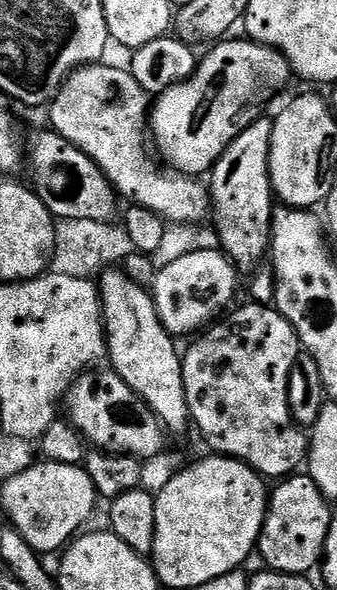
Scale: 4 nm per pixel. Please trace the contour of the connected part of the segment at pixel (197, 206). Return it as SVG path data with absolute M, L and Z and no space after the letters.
M92 64L80 66L71 71L63 82L63 87L55 93L49 103L51 110L50 129L57 131L62 138L69 140L81 152L85 152L105 172L116 195L120 199L128 198L128 203L149 208L160 214L171 224L189 222L199 224L208 217L211 210L211 195L208 187L203 186L198 177L172 172L170 169L158 170L151 159L149 149L149 95L137 80L133 80L130 69L108 64Z

